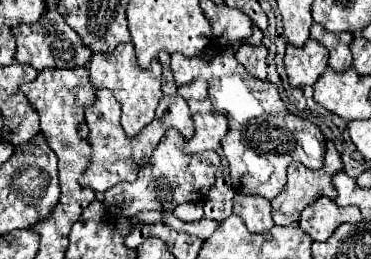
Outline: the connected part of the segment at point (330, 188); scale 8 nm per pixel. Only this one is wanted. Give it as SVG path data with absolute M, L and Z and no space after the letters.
M327 142L325 162L323 162L323 168L321 170L309 170L303 164L291 164L291 168L287 168L287 184L285 184L285 188L281 190L281 194L275 200L271 200L271 206L273 206L273 222L277 226L289 226L289 224L297 222L299 216L301 216L301 210L307 204L311 204L313 200L317 200L319 196L335 198L335 186L331 184L331 176L333 176L333 172L339 172L339 170L343 170L343 164L341 164L341 156L335 150L335 144L333 142Z

